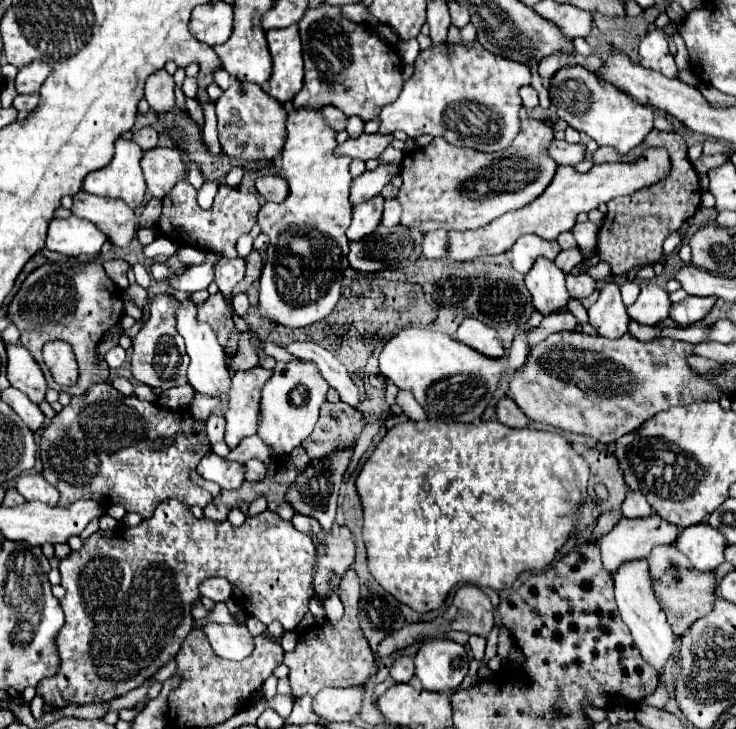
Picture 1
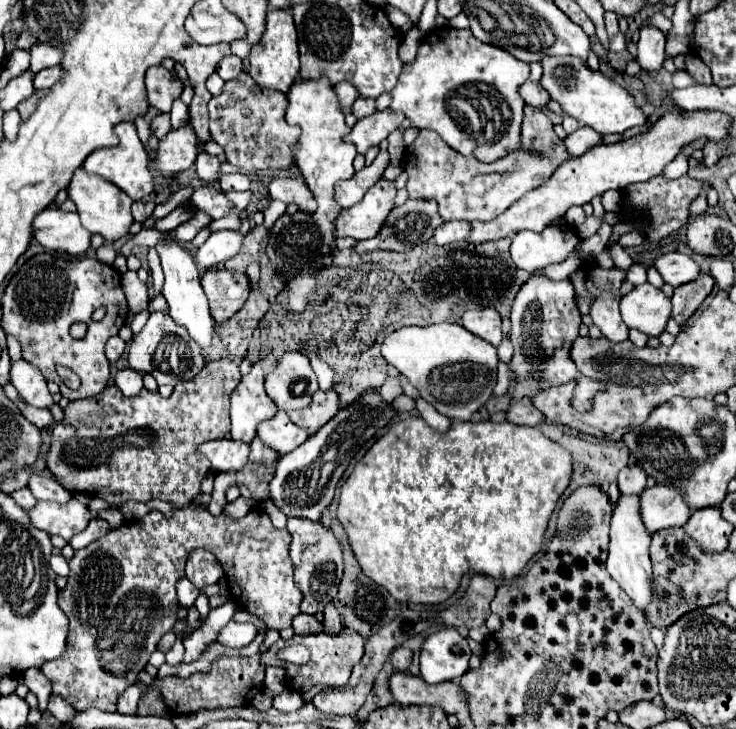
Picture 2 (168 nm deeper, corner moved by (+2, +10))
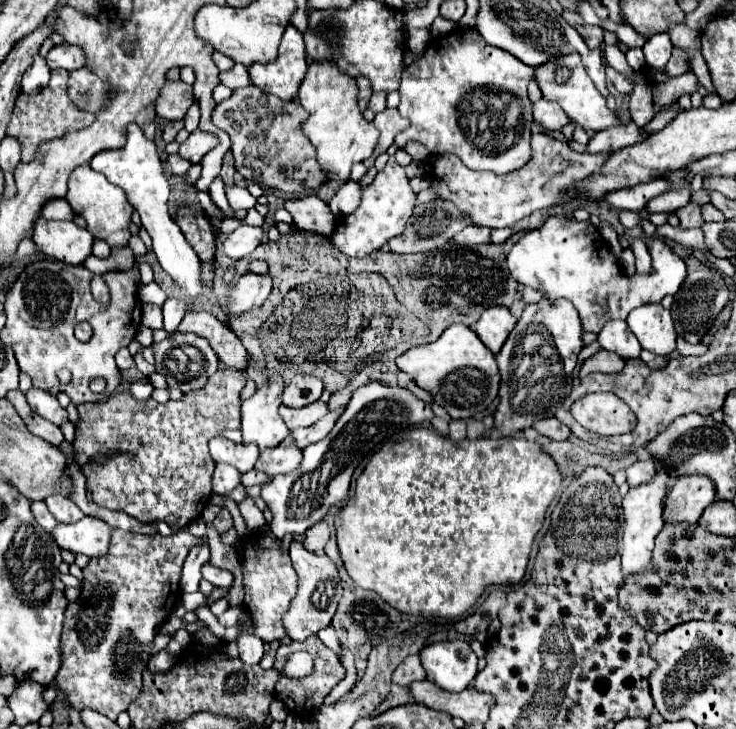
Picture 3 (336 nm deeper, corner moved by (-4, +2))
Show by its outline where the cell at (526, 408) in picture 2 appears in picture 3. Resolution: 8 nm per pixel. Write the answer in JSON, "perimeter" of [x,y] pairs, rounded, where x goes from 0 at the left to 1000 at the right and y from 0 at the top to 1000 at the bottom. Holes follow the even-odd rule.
{"perimeter":[[[742,572],[742,575],[731,575],[723,588],[731,591],[731,597],[755,602],[755,605],[766,605],[774,599],[774,588],[769,588],[769,583],[764,583],[761,578],[755,578],[755,572]]]}

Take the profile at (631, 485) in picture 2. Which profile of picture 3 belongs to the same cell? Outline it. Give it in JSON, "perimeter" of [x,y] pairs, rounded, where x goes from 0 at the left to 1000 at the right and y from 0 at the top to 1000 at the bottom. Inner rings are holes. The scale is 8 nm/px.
{"perimeter":[[[875,630],[875,632],[864,632],[861,638],[856,638],[851,643],[851,654],[853,654],[853,665],[856,671],[880,663],[886,654],[891,652],[891,641],[889,641],[889,630]]]}

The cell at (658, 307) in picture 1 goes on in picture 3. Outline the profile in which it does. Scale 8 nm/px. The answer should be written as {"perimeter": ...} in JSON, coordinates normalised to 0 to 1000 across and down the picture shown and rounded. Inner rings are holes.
{"perimeter":[[[897,416],[864,421],[851,438],[856,454],[870,468],[872,479],[891,487],[908,487],[918,479],[918,451],[908,424]]]}

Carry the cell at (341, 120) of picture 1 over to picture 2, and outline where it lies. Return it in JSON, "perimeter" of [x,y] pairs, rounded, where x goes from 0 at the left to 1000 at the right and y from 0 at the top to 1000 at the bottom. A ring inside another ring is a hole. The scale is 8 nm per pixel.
{"perimeter":[[[470,111],[462,114],[462,117],[454,117],[457,128],[459,128],[459,136],[462,136],[462,147],[465,147],[465,155],[476,155],[478,152],[478,141],[486,136],[486,128],[484,128],[484,119],[481,117],[473,117]]]}

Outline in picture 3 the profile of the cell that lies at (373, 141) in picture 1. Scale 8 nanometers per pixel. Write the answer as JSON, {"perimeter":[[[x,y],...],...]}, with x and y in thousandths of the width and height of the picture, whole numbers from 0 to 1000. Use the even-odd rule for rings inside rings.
{"perimeter":[[[522,150],[519,155],[514,155],[514,158],[508,160],[508,174],[516,180],[516,191],[514,191],[514,196],[511,196],[511,204],[508,204],[505,215],[497,218],[495,226],[497,226],[497,229],[508,229],[508,218],[511,218],[516,210],[527,207],[527,202],[535,196],[538,185],[546,182],[554,171],[557,171],[557,166],[549,163],[538,150]]]}

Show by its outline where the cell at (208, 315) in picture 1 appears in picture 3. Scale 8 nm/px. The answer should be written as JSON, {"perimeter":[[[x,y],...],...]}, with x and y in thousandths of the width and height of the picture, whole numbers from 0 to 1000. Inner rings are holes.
{"perimeter":[[[334,374],[313,394],[313,405],[307,410],[307,424],[310,432],[323,432],[340,424],[353,421],[361,407],[370,399],[370,383],[367,377],[348,377],[348,374]]]}

